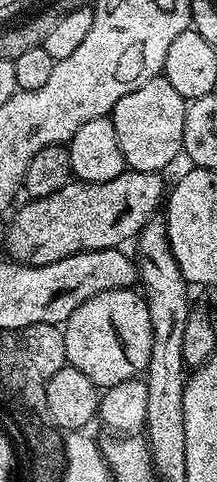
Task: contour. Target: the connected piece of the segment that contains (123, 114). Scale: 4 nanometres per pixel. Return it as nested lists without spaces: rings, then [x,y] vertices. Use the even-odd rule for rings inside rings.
[[[164,75],[142,82],[138,90],[130,90],[126,98],[118,98],[111,110],[114,122],[114,134],[118,134],[118,146],[122,146],[122,158],[125,165],[133,172],[163,173],[176,159],[181,159],[184,143],[182,126],[186,126],[188,104],[170,86]]]

